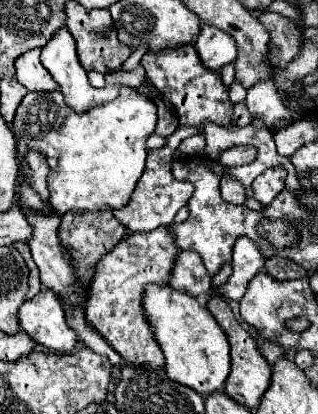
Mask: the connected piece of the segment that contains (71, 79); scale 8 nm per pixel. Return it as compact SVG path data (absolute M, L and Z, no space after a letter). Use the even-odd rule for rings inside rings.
M61 28L57 32L57 36L53 36L53 40L49 40L49 44L43 48L41 52L41 62L43 66L49 70L49 74L53 76L53 80L59 84L63 96L65 96L65 102L69 104L69 108L73 108L77 114L83 114L87 112L87 108L95 108L95 106L101 106L109 100L113 100L115 96L119 96L121 88L119 84L113 84L113 86L105 86L105 88L93 88L89 84L89 78L87 78L87 72L85 68L81 66L81 62L77 60L77 52L75 52L75 40L73 36L67 32L67 28Z

